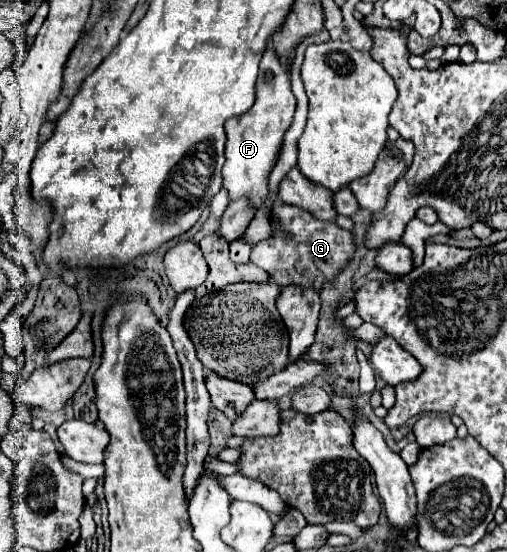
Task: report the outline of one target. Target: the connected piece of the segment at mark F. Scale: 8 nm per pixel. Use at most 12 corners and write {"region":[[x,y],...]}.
{"region":[[268,45],[256,103],[224,123],[224,189],[260,209],[296,97]]}

